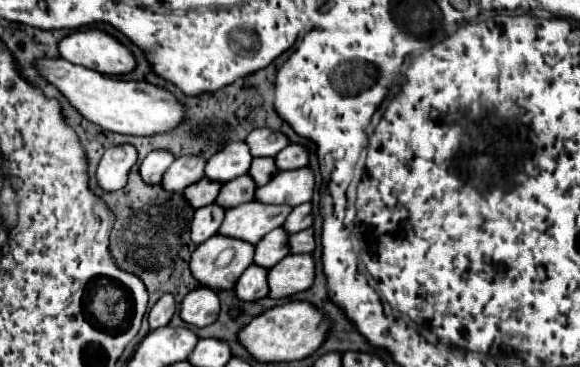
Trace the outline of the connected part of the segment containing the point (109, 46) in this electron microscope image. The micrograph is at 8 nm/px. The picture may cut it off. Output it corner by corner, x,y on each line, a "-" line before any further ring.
101,28
71,32
59,42
59,52
71,64
81,64
111,76
129,74
137,66
135,54

